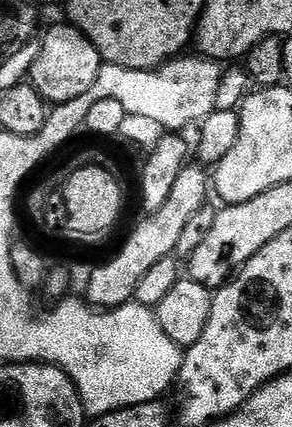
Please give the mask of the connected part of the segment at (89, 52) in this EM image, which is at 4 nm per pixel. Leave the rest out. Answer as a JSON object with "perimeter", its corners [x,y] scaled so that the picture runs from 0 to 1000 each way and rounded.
{"perimeter":[[[253,56],[188,59],[134,96],[134,126],[99,173],[99,197],[178,248],[219,246],[305,213],[360,148],[332,110]]]}

